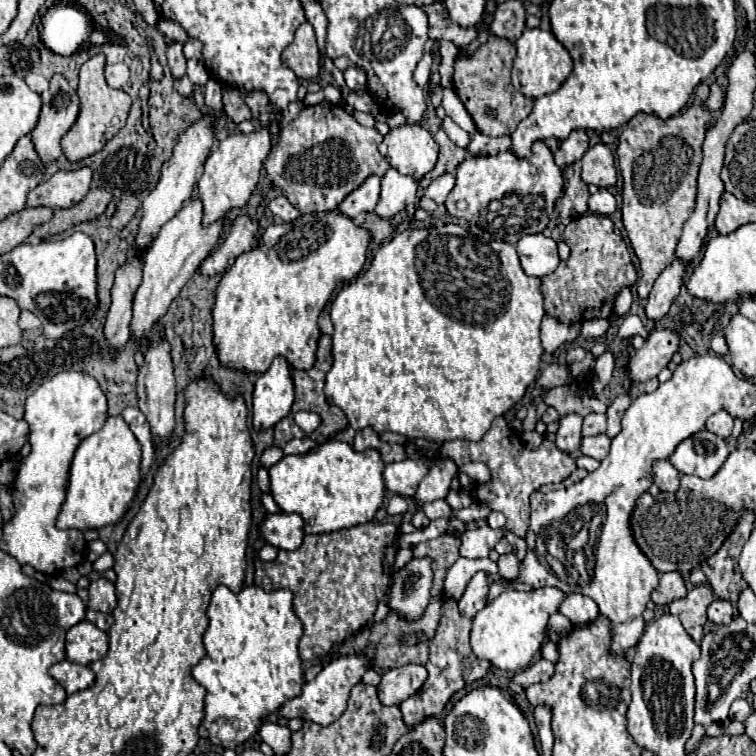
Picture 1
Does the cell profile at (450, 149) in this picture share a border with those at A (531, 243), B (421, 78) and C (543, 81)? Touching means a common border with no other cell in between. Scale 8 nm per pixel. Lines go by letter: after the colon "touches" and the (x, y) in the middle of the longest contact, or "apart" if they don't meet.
A: apart
B: apart
C: apart

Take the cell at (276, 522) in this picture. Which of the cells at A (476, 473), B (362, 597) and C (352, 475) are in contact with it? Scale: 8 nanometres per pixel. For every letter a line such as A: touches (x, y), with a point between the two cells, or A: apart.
A: apart
B: touches (296, 548)
C: touches (299, 516)

